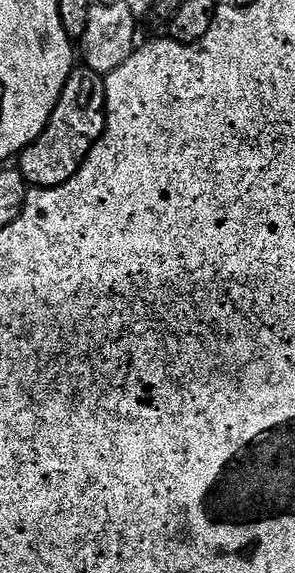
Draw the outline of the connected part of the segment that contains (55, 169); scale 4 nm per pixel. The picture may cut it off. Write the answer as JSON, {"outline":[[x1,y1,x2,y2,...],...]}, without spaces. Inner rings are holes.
{"outline":[[87,68,73,69,42,136,38,136,38,140,34,140,18,155,18,169,28,181,29,187,61,186,75,176,96,141,102,136,105,108,104,78]]}

